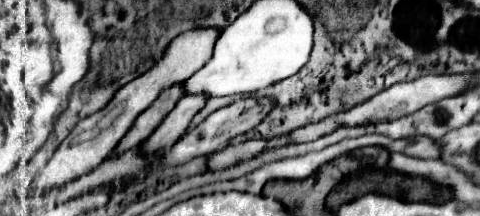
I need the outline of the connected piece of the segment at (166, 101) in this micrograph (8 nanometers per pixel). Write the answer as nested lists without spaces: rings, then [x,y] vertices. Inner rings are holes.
[[[181,84],[171,86],[169,90],[165,90],[165,94],[135,120],[131,130],[117,144],[115,154],[123,154],[125,150],[131,150],[133,146],[139,146],[161,124],[161,120],[173,110],[173,106],[177,104],[179,98],[181,98]]]

